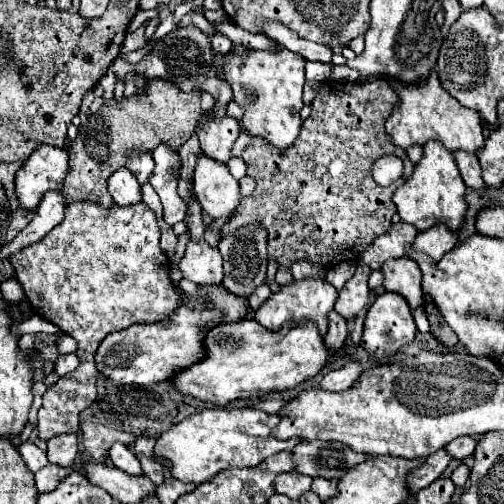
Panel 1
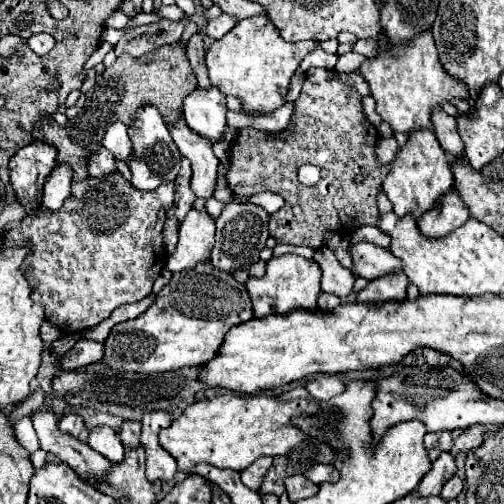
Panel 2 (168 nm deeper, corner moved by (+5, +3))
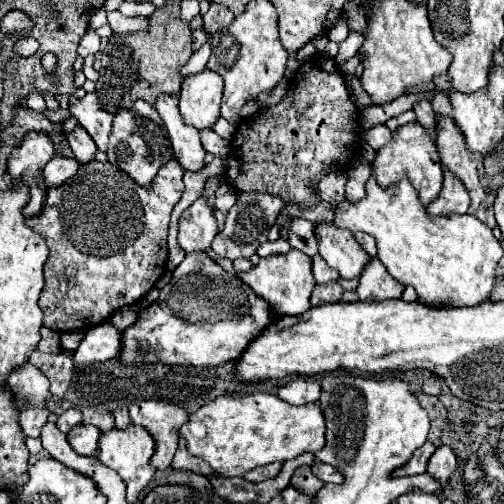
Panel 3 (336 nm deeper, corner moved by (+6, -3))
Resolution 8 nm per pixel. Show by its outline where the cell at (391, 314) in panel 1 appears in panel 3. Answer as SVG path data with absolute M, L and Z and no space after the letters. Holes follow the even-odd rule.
M372 258L372 262L364 268L364 274L360 276L360 286L356 292L360 300L388 300L400 298L404 284L396 282L396 278L392 278L388 270L384 270L378 258Z

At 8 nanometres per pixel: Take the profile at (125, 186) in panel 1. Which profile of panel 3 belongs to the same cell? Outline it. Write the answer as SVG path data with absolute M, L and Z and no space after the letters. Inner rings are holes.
M76 128L70 136L68 136L68 144L74 152L74 158L80 162L80 164L88 164L88 162L94 162L96 160L96 144L92 142L92 138L88 138L86 130L84 128Z

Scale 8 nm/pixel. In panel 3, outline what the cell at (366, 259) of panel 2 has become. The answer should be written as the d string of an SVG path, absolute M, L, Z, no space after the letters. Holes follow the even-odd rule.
M316 224L316 236L320 240L320 256L338 270L346 280L360 278L362 270L370 262L366 250L354 240L350 230L340 230L334 224Z

